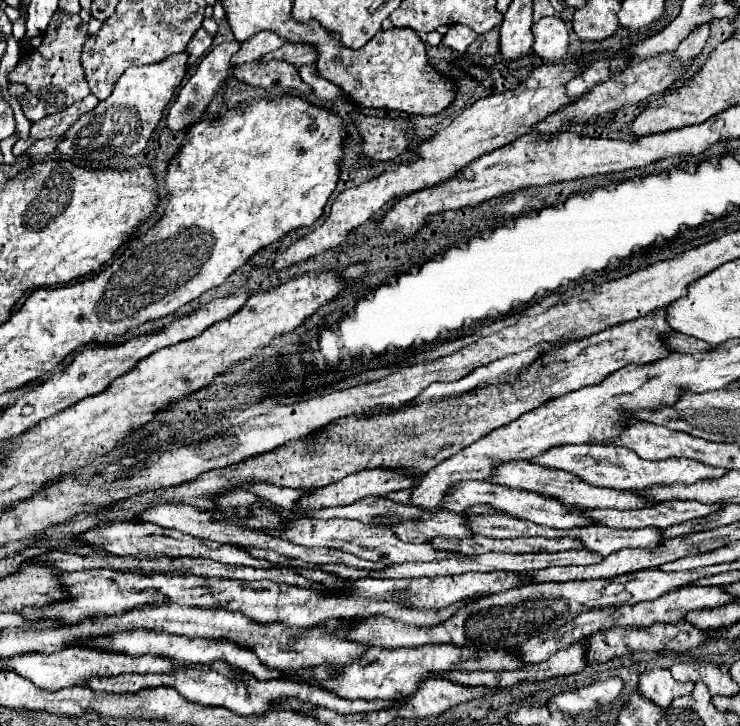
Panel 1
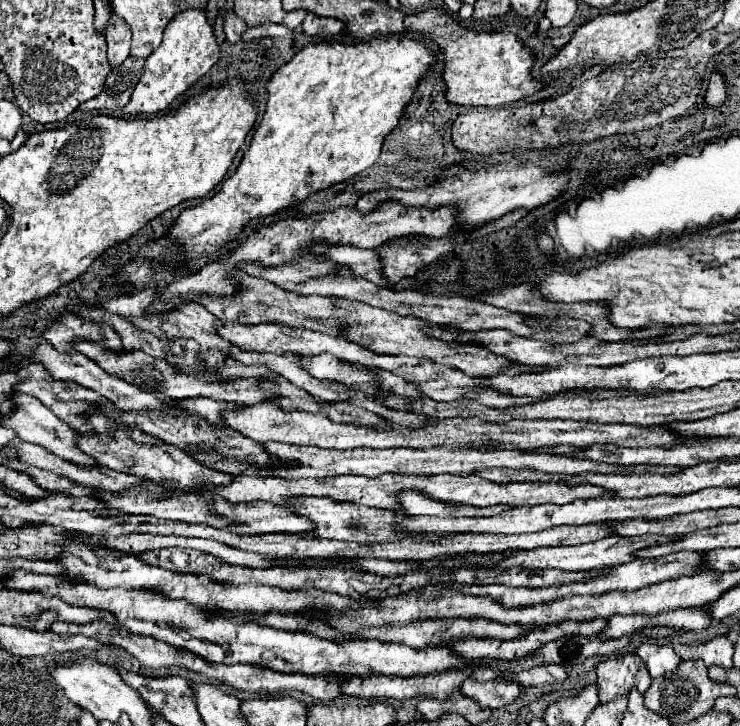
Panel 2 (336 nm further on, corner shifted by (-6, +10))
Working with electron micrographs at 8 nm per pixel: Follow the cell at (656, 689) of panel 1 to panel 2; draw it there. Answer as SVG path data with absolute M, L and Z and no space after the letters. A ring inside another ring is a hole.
M642 644L636 654L644 660L648 666L648 672L652 678L660 678L668 672L674 672L676 666L680 666L680 658L672 650L672 646L656 646L656 644Z

